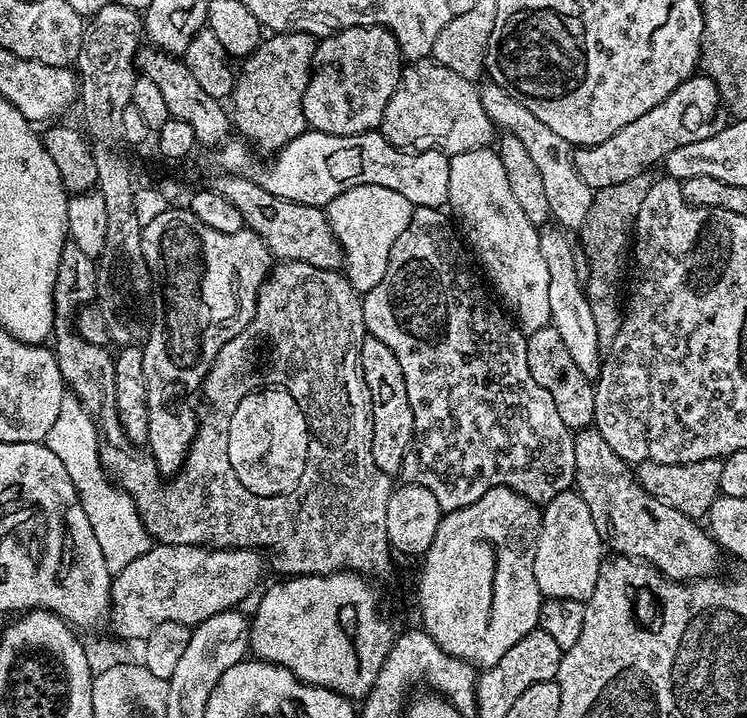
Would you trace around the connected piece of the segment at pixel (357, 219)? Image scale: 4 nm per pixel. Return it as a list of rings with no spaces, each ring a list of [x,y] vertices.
[[[354,184],[326,205],[329,226],[344,251],[342,272],[353,290],[363,294],[382,282],[382,274],[386,274],[390,262],[390,250],[398,234],[410,226],[413,211],[414,206],[398,190],[373,184]]]

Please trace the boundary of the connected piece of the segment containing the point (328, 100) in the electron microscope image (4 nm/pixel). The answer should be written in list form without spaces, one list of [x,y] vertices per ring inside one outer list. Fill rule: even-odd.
[[[379,24],[344,28],[316,45],[310,82],[302,98],[308,128],[335,136],[353,136],[379,129],[386,102],[400,81],[402,57],[394,34]]]

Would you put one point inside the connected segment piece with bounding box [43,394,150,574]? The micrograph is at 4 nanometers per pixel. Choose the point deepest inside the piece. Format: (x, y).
(117, 524)

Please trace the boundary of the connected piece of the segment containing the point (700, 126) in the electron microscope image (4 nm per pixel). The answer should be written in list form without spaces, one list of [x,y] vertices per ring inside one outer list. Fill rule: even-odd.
[[[694,74],[686,82],[678,85],[669,96],[662,98],[662,102],[654,106],[654,110],[646,110],[642,118],[634,118],[634,122],[622,126],[618,134],[606,138],[606,142],[577,147],[574,152],[576,169],[580,177],[593,190],[606,186],[618,186],[618,182],[630,182],[630,178],[645,175],[651,164],[659,165],[665,156],[678,150],[678,146],[690,146],[690,142],[702,142],[702,138],[710,138],[718,134],[726,126],[724,116],[726,117],[726,112],[722,107],[718,86],[714,86],[714,82],[708,76]]]

